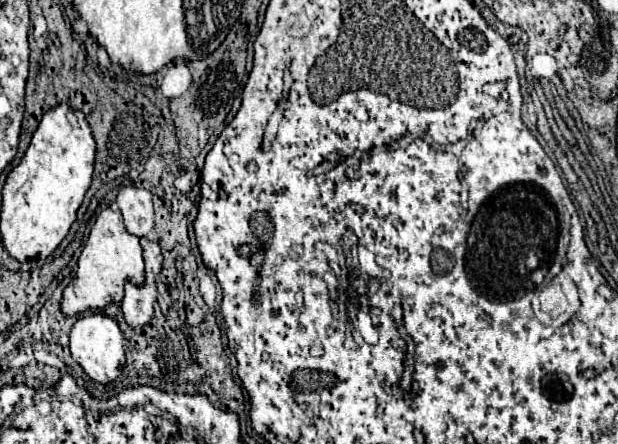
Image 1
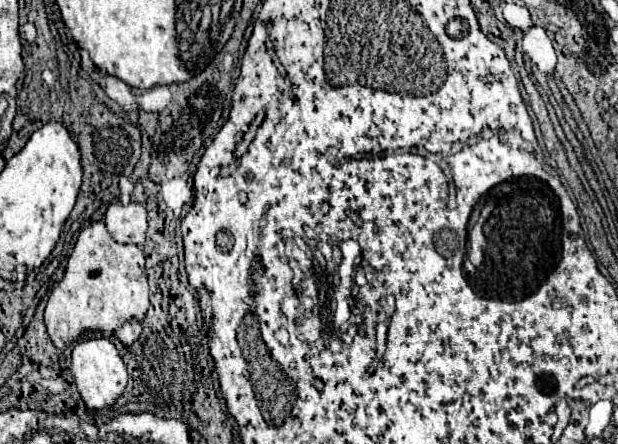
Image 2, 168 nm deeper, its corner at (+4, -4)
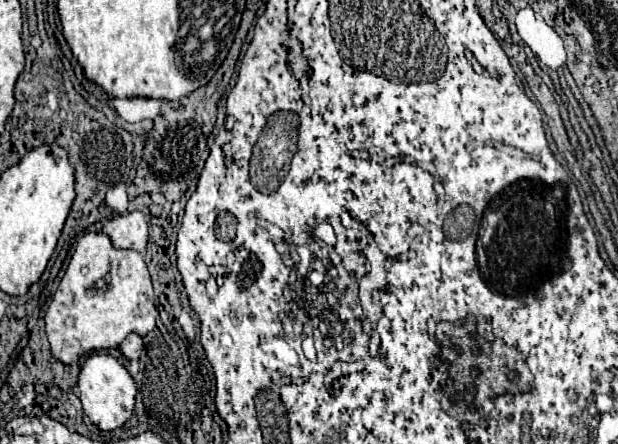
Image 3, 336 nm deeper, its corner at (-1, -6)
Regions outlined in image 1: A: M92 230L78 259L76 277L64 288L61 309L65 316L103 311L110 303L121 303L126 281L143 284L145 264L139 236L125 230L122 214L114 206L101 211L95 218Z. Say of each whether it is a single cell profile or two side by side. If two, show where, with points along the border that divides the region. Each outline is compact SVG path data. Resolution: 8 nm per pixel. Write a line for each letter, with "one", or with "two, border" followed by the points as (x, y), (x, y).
A: one

